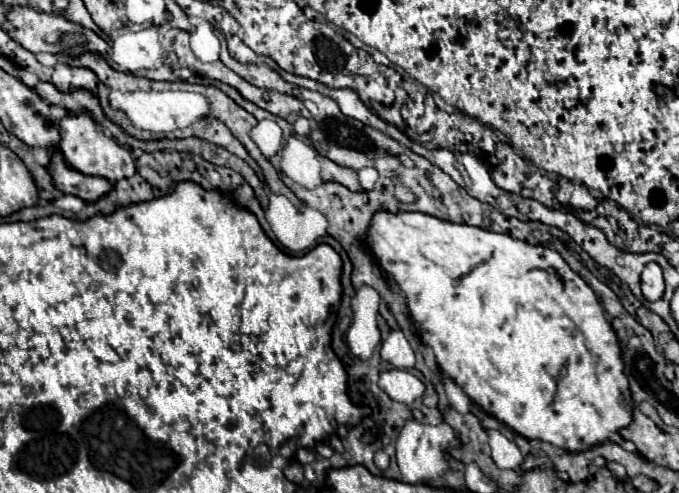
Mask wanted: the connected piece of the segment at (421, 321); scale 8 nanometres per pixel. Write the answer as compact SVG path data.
M377 212L371 220L367 242L373 254L377 256L381 268L387 270L387 274L393 278L399 290L403 290L409 304L411 318L419 324L421 338L433 350L437 366L449 378L453 378L463 388L463 392L471 400L475 400L487 414L505 422L509 428L513 428L517 434L525 436L527 440L535 438L541 442L549 442L551 446L567 452L581 452L581 450L605 444L611 440L611 434L619 434L623 428L627 428L633 422L633 398L629 390L629 380L625 376L617 334L611 328L611 322L607 320L607 314L603 312L603 304L599 302L591 286L577 272L573 272L569 264L553 248L547 248L543 244L527 244L525 240L517 240L507 234L491 232L491 230L469 226L469 224L447 222L423 212L399 212L399 214Z

